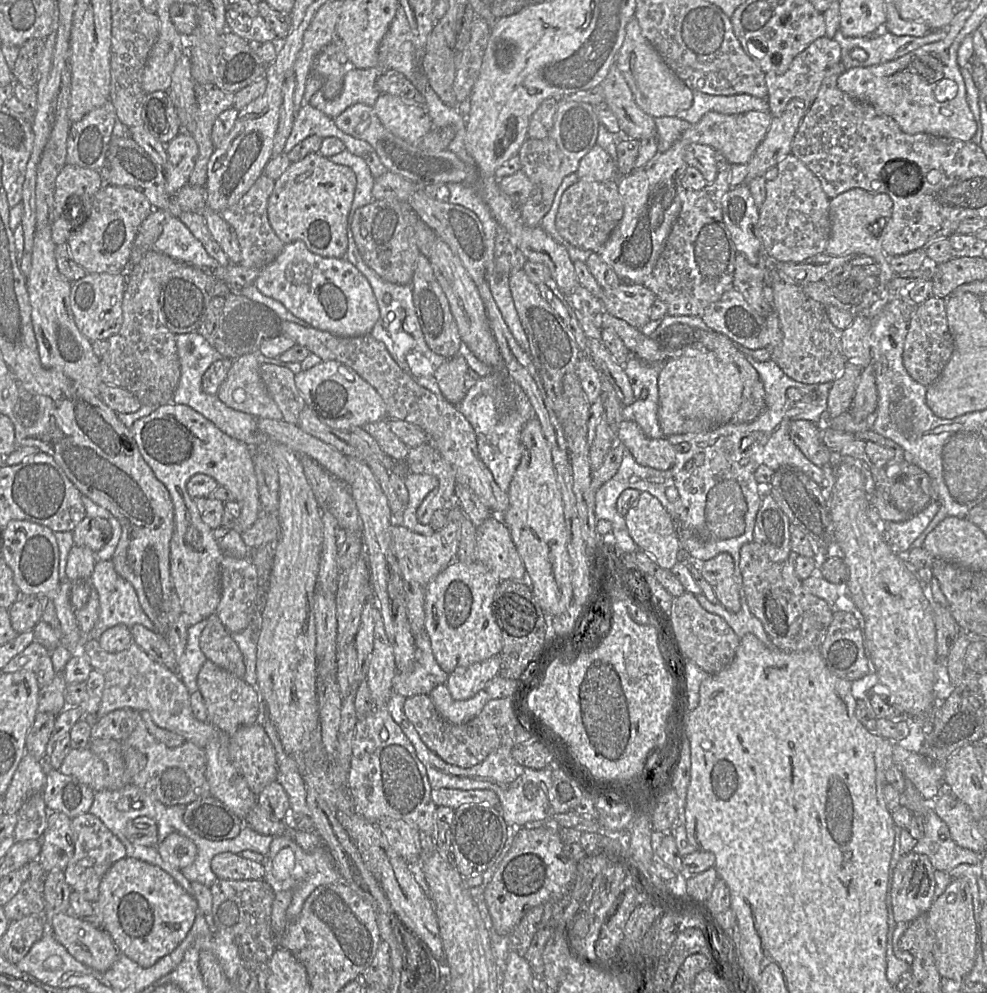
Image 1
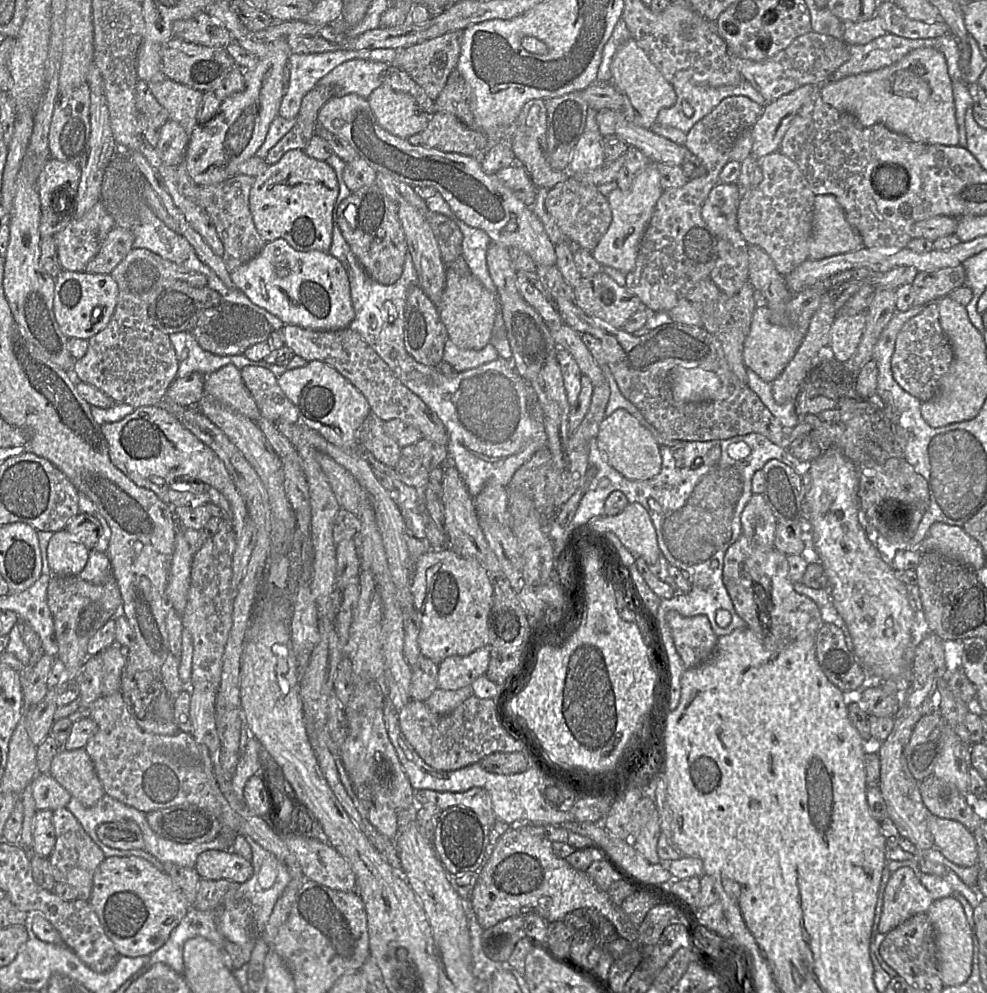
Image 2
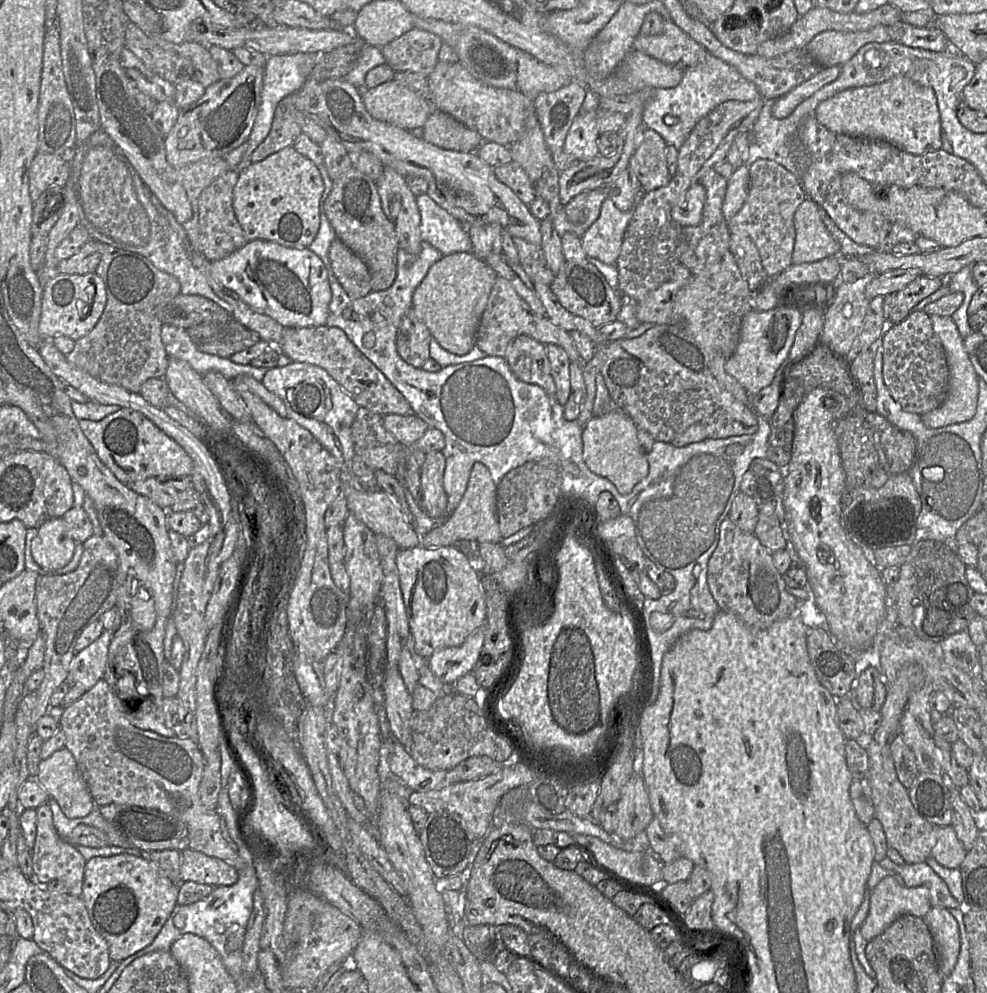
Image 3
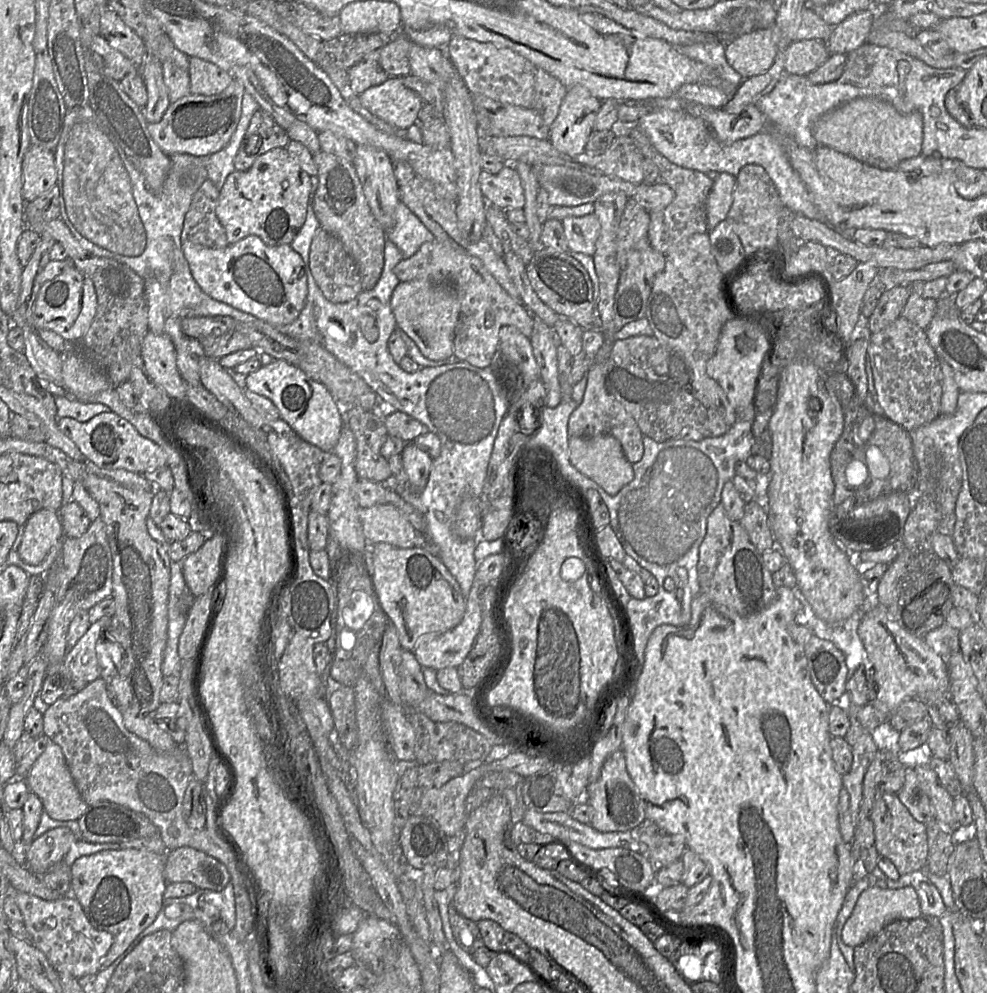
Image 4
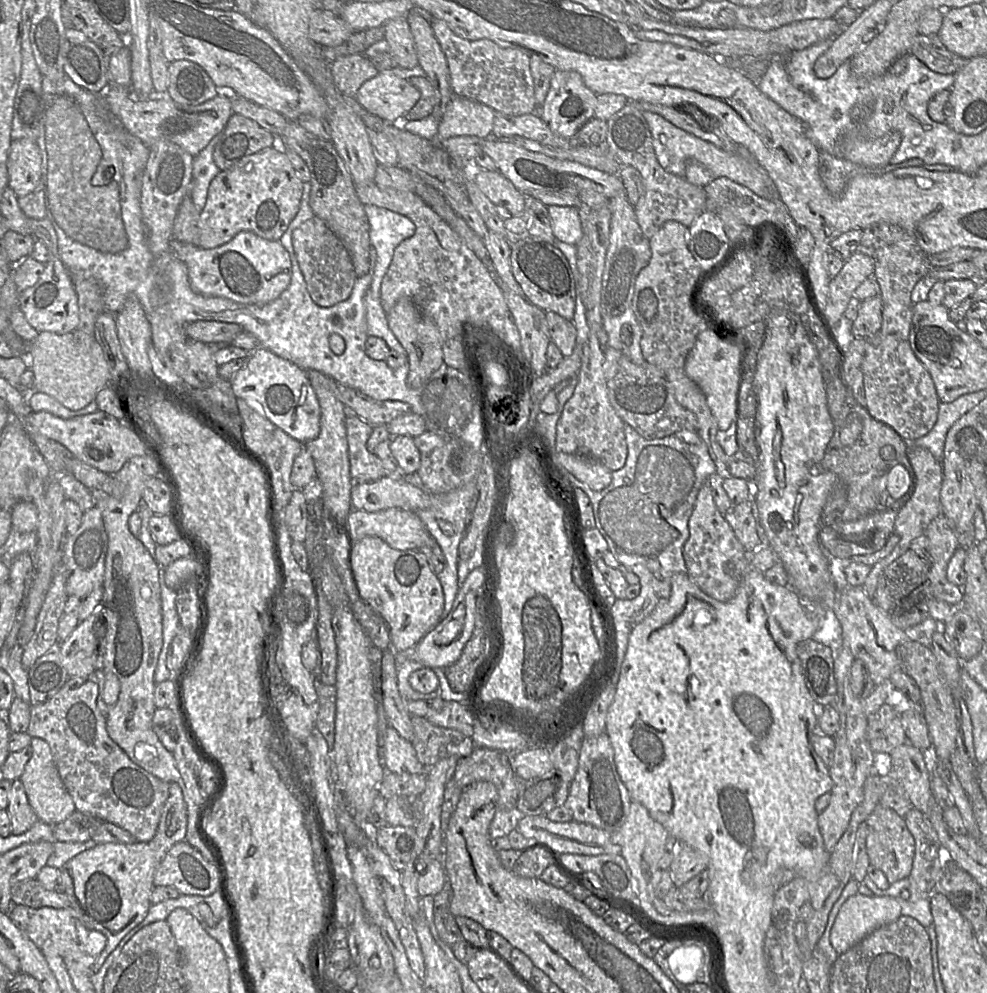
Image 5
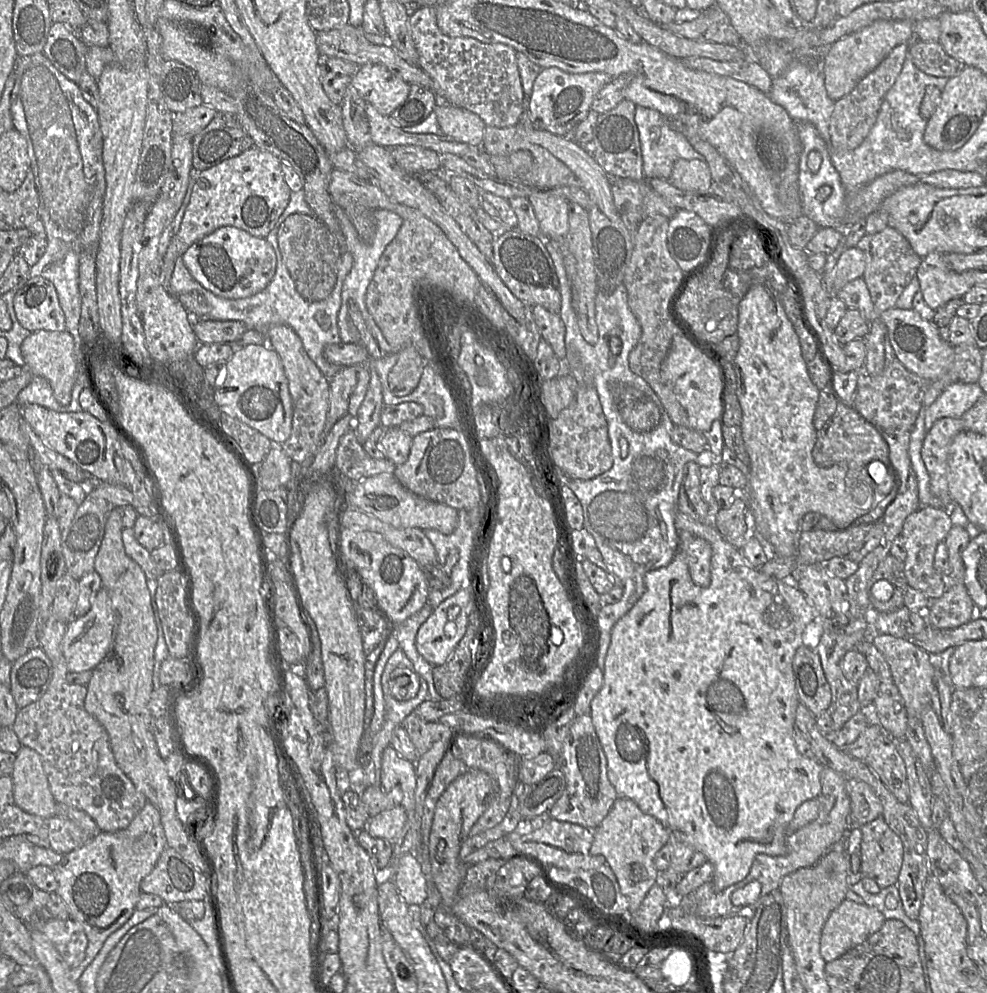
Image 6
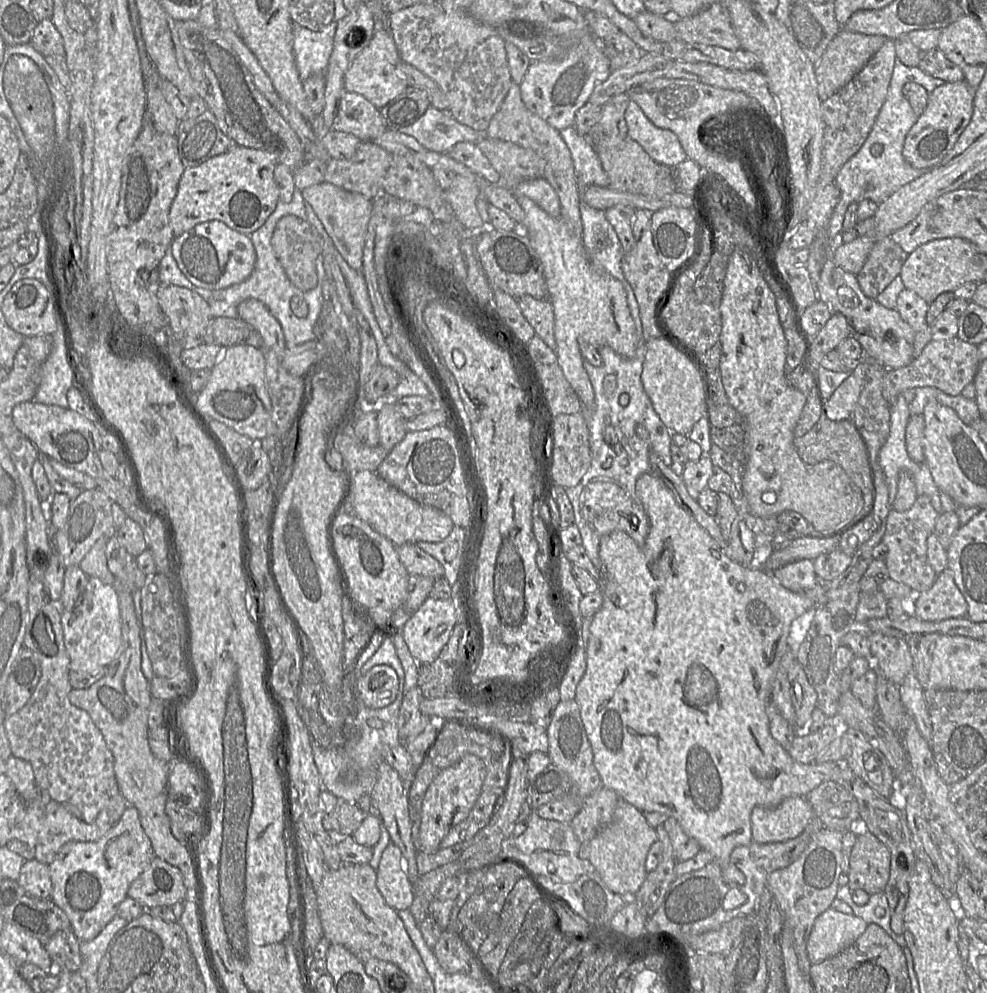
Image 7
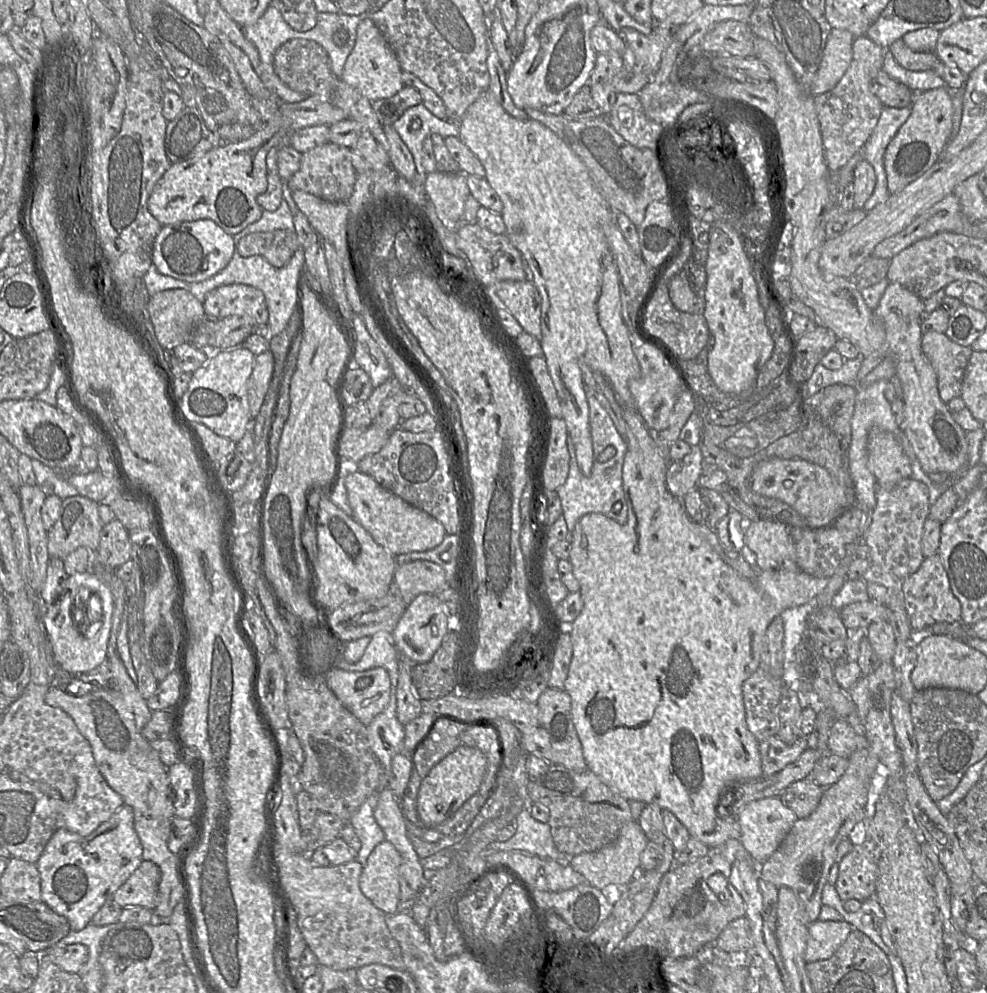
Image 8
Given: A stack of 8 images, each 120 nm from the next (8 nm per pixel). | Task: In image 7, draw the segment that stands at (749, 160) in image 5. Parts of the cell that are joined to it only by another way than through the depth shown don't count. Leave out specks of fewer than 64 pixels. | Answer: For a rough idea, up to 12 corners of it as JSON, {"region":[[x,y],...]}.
{"region":[[633,100],[628,137],[673,169],[688,159],[677,135],[655,126]]}

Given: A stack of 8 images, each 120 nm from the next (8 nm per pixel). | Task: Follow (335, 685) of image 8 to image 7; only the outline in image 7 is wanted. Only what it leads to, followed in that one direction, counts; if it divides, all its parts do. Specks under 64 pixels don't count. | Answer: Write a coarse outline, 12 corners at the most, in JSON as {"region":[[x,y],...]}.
{"region":[[377,665],[356,682],[356,699],[371,709],[397,697],[399,679]]}

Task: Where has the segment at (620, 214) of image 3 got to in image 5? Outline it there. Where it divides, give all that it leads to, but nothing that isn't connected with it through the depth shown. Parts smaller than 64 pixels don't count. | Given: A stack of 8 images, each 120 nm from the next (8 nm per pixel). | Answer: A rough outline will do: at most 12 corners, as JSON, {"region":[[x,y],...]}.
{"region":[[550,205],[555,239],[576,245],[583,236],[578,209]]}

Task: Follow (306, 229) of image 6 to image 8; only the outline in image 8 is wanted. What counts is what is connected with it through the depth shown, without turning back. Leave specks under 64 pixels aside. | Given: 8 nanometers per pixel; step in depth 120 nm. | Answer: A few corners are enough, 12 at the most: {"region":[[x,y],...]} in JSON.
{"region":[[277,229],[236,242],[242,257],[285,266],[299,248],[295,231]]}

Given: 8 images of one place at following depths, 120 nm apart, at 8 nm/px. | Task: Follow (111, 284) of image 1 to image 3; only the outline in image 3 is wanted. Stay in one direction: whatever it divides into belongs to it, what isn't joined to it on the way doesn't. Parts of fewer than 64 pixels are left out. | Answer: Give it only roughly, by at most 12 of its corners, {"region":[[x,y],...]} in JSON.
{"region":[[57,274],[43,290],[40,337],[76,341],[106,300],[97,274]]}

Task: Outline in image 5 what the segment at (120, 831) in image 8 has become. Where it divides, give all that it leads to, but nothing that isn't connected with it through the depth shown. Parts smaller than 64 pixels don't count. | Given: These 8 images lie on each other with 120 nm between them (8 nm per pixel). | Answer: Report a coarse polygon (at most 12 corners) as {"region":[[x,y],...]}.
{"region":[[169,783],[155,836],[101,843],[60,868],[64,892],[105,948],[100,970],[147,916],[154,876],[183,842],[188,809]]}

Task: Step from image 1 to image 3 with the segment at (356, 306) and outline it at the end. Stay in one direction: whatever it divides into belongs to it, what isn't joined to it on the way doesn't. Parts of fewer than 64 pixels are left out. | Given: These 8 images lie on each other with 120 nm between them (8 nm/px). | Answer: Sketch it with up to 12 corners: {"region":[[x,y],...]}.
{"region":[[251,240],[207,273],[283,327],[326,326],[329,269]]}

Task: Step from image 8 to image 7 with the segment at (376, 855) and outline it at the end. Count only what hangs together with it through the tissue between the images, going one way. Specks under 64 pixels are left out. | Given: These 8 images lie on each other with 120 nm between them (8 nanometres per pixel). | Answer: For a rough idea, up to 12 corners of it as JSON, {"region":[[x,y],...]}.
{"region":[[392,842],[382,852],[376,886],[396,911],[409,909],[414,882]]}

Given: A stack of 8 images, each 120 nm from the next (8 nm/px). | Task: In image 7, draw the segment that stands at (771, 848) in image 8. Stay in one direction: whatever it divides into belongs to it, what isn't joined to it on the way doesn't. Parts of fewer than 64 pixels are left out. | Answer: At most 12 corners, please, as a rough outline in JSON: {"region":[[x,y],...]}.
{"region":[[805,797],[751,813],[752,840],[784,842],[814,820]]}

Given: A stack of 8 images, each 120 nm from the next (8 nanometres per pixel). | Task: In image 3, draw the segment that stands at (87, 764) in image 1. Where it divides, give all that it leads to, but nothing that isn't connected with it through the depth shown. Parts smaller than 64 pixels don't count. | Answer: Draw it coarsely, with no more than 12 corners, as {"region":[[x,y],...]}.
{"region":[[66,748],[41,760],[35,778],[67,818],[96,807]]}

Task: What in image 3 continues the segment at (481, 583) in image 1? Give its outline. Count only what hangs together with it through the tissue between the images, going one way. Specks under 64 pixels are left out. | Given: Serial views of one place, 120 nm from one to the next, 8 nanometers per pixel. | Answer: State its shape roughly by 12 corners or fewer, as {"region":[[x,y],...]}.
{"region":[[457,547],[396,556],[424,659],[486,622],[479,574]]}

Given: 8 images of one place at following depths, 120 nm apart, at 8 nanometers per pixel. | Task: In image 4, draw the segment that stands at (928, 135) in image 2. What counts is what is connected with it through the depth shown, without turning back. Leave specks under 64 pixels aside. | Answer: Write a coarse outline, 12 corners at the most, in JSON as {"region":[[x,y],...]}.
{"region":[[863,97],[819,117],[818,145],[881,170],[921,154],[923,117]]}

